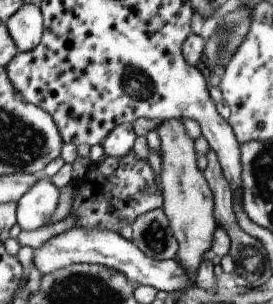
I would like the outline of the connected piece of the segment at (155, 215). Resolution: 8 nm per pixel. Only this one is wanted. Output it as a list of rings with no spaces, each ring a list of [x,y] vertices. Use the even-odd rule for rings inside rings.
[[[161,209],[139,215],[131,224],[131,241],[147,258],[157,262],[173,259],[178,246]]]

